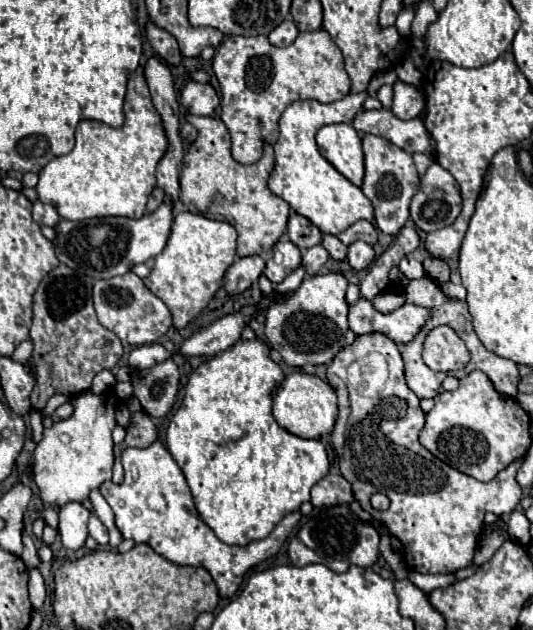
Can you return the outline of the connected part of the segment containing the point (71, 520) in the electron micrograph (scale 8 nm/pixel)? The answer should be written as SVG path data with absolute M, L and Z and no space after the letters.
M80 503L60 507L60 537L66 549L78 551L88 539L88 509Z

